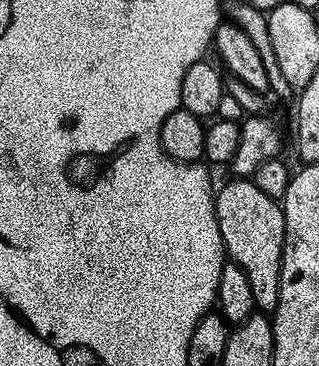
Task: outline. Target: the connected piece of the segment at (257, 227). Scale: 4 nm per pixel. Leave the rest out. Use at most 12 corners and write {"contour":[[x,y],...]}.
{"contour":[[234,177],[214,212],[229,262],[255,308],[278,304],[284,245],[279,200]]}

